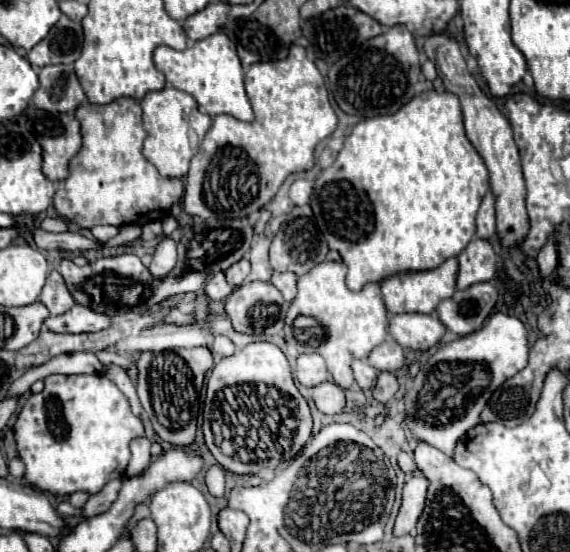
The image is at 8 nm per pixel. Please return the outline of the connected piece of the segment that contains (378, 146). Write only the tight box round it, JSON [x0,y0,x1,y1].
[312,91,488,291]

